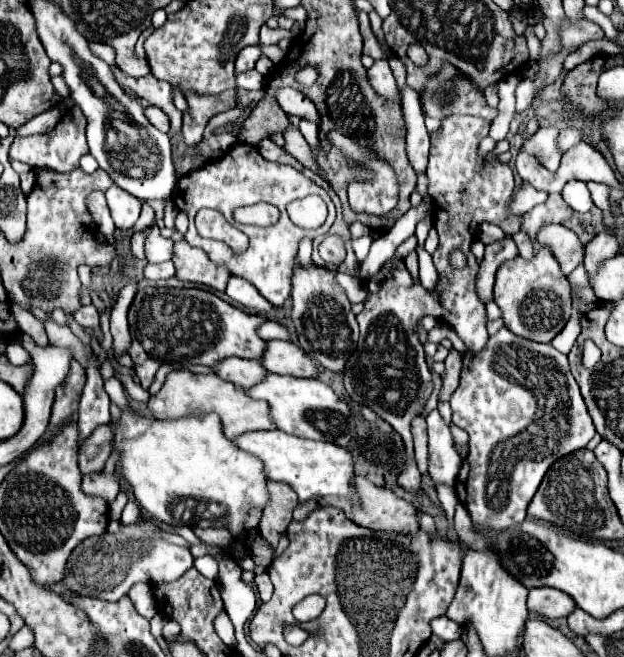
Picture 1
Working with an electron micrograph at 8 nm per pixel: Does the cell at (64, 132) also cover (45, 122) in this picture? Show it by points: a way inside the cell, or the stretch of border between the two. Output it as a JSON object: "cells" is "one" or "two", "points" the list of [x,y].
{"cells":"two","points":[[16,138],[53,131],[62,119],[63,110]]}

